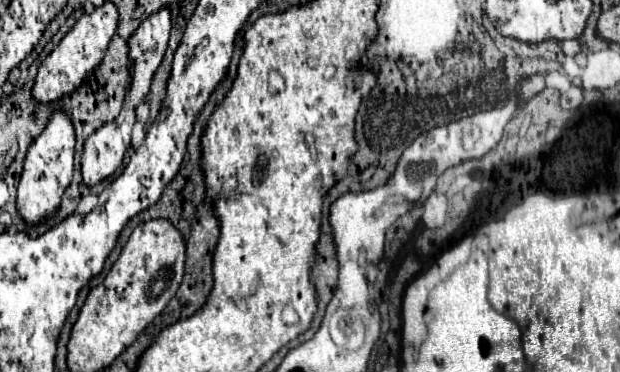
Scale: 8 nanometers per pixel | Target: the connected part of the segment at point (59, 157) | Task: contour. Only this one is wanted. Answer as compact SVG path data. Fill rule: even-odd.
M55 111L45 131L29 147L23 175L17 187L16 207L28 226L35 226L49 219L61 201L63 191L73 177L73 155L75 155L75 129L65 111Z

